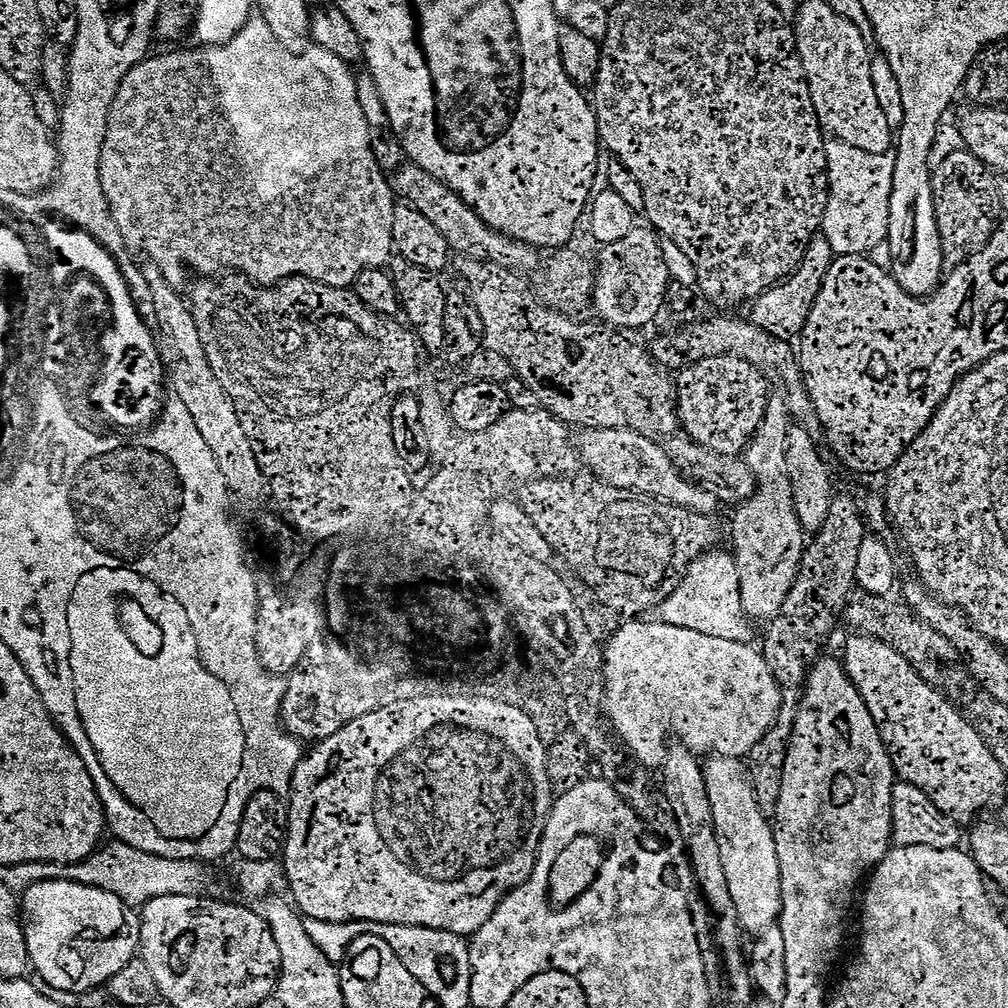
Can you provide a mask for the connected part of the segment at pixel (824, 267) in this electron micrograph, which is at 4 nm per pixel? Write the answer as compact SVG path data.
M822 234L813 236L806 246L802 262L793 270L785 280L768 288L751 301L746 312L747 319L754 326L762 326L766 334L774 334L774 338L782 338L789 342L795 341L806 326L806 318L810 318L810 310L818 298L818 290L822 290L822 282L826 282L826 274L833 262L832 247Z

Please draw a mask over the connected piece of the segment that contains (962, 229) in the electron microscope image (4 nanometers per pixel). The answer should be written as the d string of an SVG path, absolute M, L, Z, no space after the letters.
M952 152L944 161L935 165L932 173L934 214L938 222L938 234L942 238L942 254L948 266L964 264L983 248L1001 219L1001 185L996 184L997 173L983 164L973 152Z

